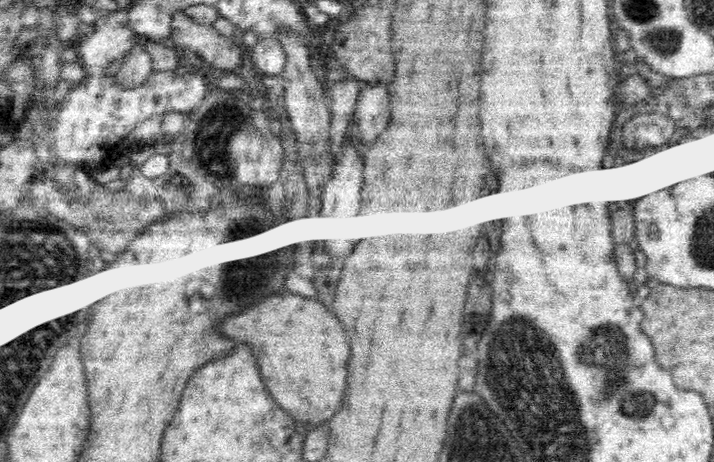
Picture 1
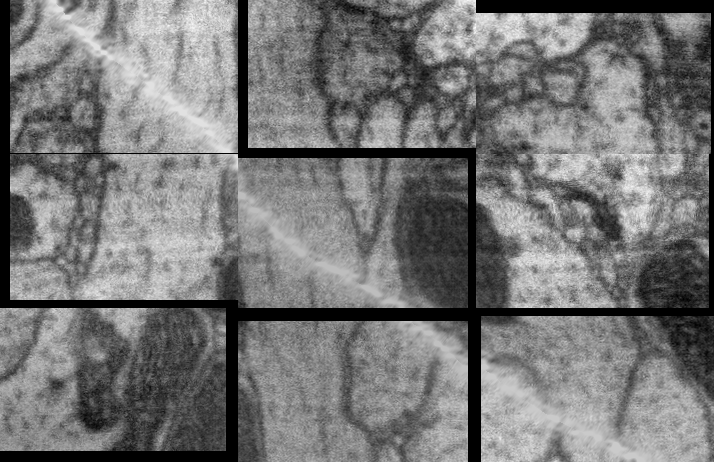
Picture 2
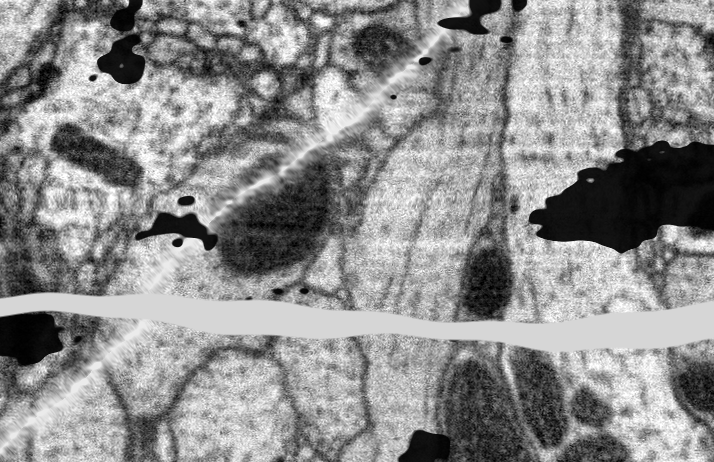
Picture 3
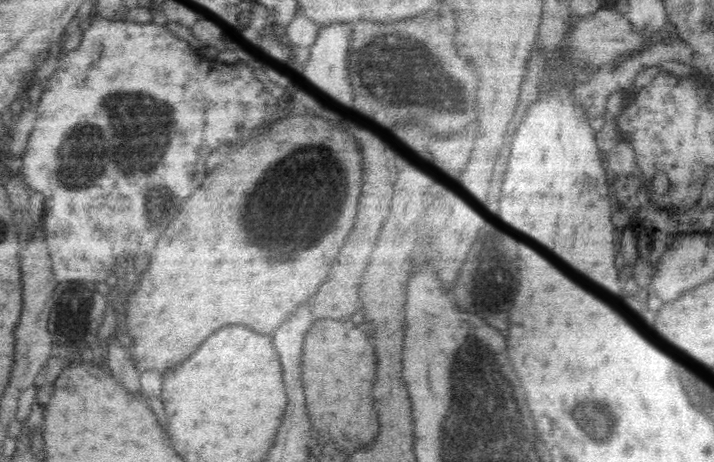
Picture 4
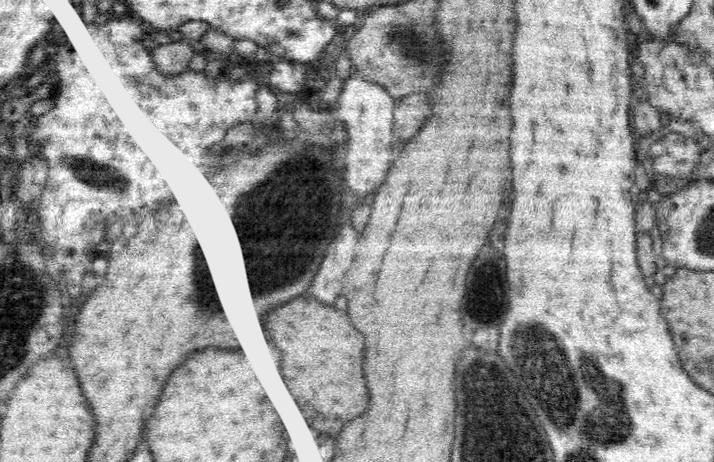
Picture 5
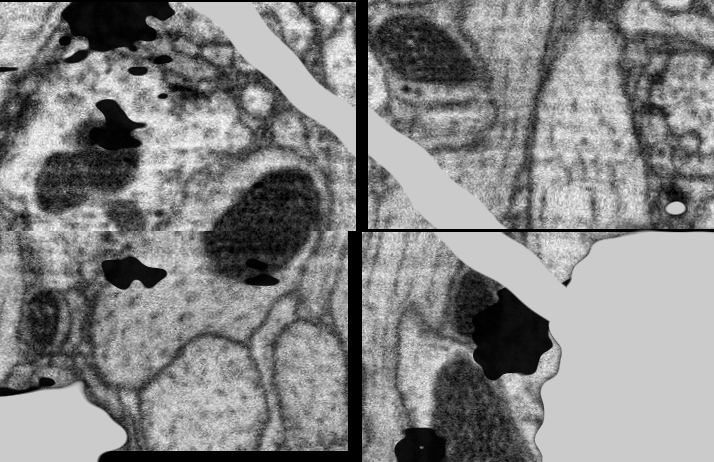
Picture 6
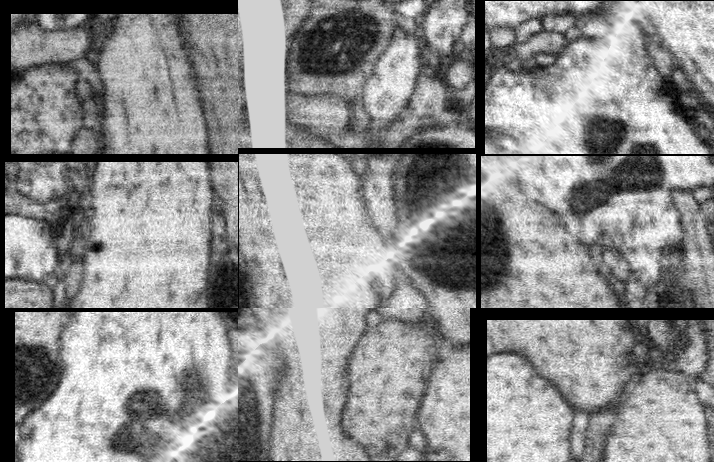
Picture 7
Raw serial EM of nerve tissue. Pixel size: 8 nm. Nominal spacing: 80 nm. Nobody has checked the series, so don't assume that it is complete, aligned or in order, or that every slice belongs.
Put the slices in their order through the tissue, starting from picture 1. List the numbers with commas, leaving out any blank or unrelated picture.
1, 2, 5, 3, 7, 6, 4

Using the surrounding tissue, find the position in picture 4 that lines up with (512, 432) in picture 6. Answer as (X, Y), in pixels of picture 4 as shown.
(523, 411)

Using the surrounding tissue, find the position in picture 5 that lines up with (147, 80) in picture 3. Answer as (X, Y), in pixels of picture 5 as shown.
(163, 83)

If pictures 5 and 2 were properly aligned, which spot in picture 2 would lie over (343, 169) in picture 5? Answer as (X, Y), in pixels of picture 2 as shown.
(388, 189)

